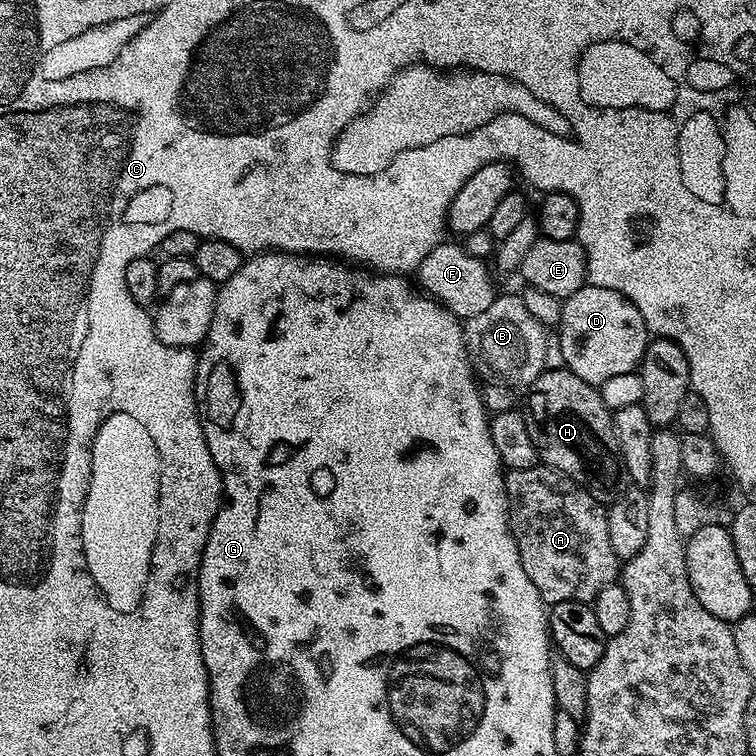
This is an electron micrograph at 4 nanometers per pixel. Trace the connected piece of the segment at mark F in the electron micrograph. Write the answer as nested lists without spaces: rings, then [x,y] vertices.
[[[442,242],[422,258],[418,269],[420,276],[419,287],[433,300],[444,305],[453,316],[467,322],[474,318],[474,314],[482,314],[490,302],[494,302],[498,295],[498,289],[492,285],[488,277],[489,265],[478,258],[470,258],[466,250],[459,243],[448,244]]]

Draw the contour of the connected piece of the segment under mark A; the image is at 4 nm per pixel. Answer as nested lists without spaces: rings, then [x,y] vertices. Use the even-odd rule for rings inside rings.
[[[537,466],[526,470],[509,471],[504,477],[504,489],[508,495],[508,525],[512,531],[514,542],[518,546],[518,558],[522,558],[522,570],[526,570],[526,578],[530,578],[530,582],[534,582],[534,586],[538,586],[538,594],[544,599],[545,605],[551,606],[558,602],[570,602],[571,600],[591,602],[596,599],[599,592],[606,590],[606,586],[617,583],[622,572],[622,564],[621,561],[616,559],[614,550],[610,546],[610,530],[606,530],[608,513],[605,505],[598,503],[594,498],[590,498],[590,494],[581,484],[575,484],[571,478],[560,472],[555,472],[553,468]]]

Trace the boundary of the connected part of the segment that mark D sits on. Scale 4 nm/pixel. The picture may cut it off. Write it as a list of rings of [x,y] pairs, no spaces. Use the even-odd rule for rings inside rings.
[[[584,283],[562,301],[560,356],[563,367],[569,368],[587,384],[600,385],[606,378],[637,371],[640,359],[648,349],[650,333],[642,314],[618,290]]]

